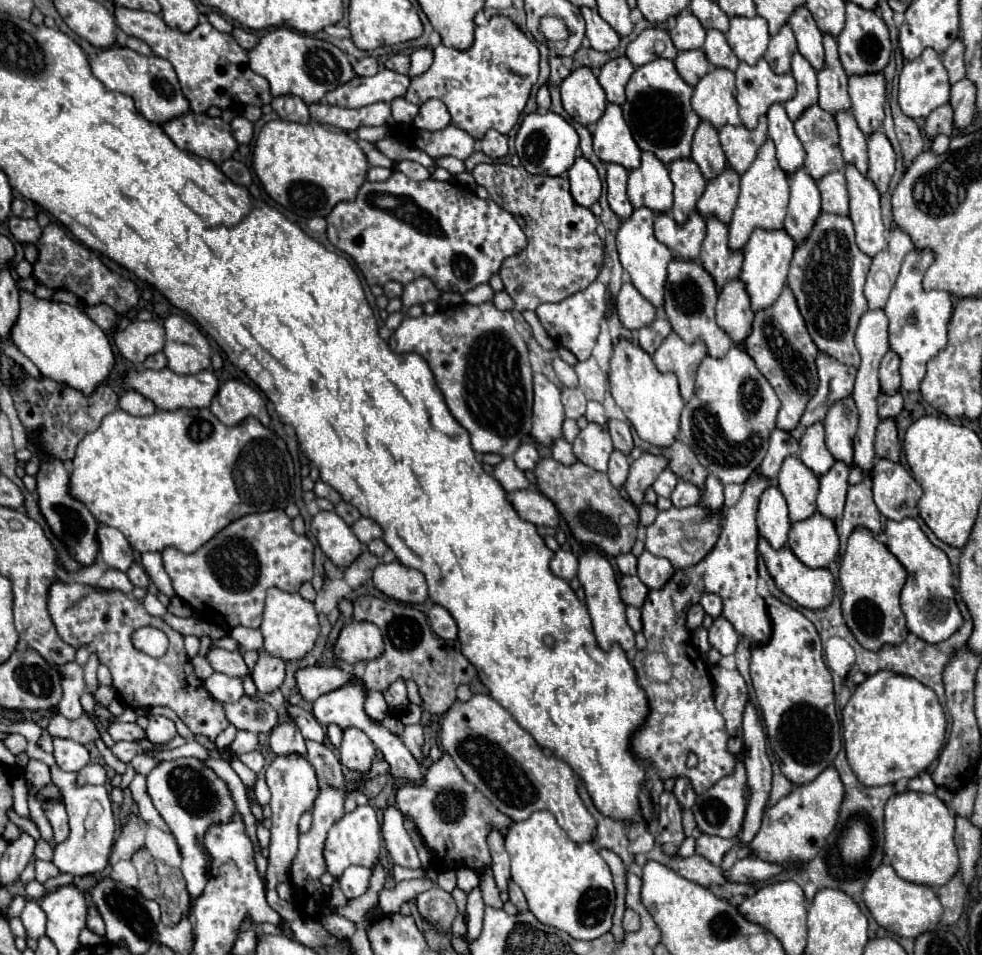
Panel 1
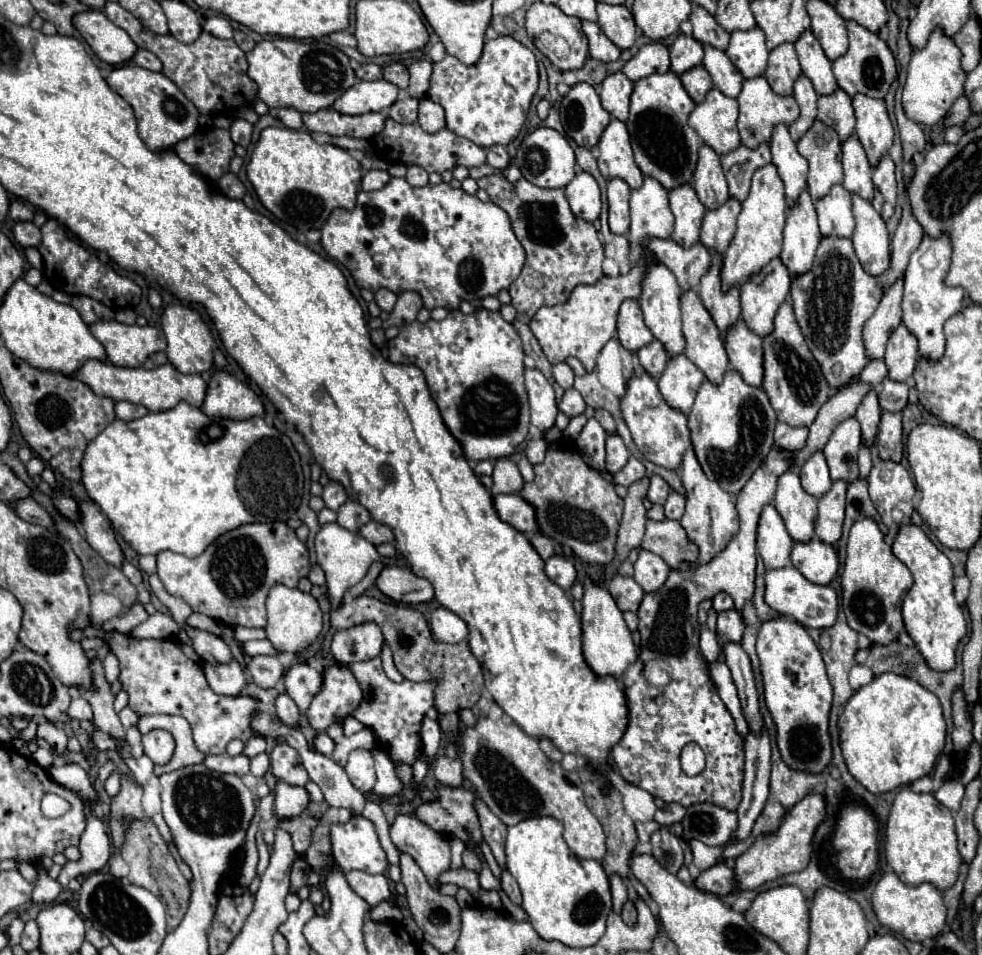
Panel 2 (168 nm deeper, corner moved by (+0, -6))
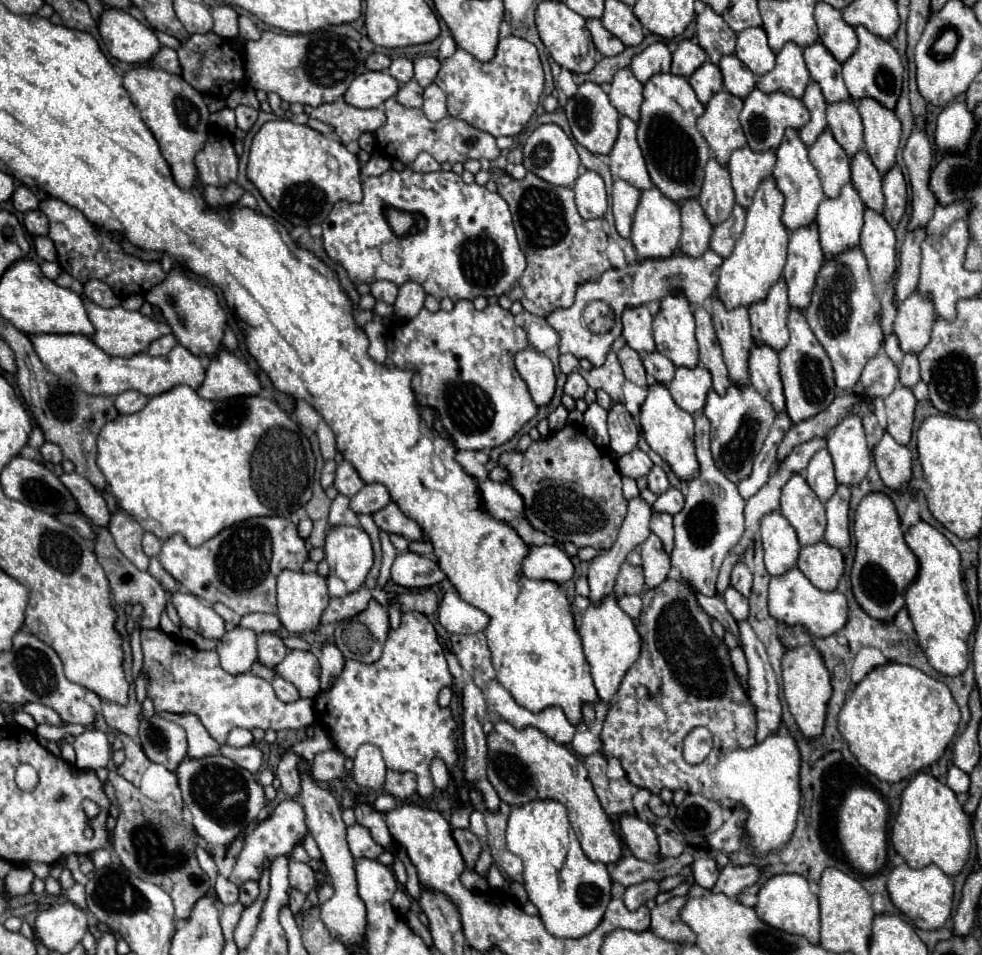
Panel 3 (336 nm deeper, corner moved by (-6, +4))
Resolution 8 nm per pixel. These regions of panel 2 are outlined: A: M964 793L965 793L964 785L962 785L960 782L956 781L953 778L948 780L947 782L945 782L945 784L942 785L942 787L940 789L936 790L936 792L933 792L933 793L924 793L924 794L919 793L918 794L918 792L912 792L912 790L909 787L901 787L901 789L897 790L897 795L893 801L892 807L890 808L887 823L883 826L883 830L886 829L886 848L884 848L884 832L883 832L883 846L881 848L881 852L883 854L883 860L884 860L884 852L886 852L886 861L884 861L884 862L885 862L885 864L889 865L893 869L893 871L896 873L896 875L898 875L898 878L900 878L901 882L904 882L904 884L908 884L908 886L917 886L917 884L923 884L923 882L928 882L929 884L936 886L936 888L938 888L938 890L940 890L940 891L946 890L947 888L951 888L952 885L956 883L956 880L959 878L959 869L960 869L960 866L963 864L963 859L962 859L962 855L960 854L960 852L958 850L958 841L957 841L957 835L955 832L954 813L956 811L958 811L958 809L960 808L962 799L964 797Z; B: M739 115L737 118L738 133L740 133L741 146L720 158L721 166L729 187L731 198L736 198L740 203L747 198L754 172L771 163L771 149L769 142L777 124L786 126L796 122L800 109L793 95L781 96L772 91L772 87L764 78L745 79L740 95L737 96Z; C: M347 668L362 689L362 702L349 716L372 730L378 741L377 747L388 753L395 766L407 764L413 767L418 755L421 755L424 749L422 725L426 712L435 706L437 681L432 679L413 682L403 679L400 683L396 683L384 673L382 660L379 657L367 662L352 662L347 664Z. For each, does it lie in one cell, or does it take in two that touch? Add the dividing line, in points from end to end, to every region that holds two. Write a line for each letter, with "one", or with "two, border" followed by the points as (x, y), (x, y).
A: two, border (933, 793), (942, 803), (953, 814)
B: two, border (768, 143), (763, 142), (754, 148), (741, 145)
C: one

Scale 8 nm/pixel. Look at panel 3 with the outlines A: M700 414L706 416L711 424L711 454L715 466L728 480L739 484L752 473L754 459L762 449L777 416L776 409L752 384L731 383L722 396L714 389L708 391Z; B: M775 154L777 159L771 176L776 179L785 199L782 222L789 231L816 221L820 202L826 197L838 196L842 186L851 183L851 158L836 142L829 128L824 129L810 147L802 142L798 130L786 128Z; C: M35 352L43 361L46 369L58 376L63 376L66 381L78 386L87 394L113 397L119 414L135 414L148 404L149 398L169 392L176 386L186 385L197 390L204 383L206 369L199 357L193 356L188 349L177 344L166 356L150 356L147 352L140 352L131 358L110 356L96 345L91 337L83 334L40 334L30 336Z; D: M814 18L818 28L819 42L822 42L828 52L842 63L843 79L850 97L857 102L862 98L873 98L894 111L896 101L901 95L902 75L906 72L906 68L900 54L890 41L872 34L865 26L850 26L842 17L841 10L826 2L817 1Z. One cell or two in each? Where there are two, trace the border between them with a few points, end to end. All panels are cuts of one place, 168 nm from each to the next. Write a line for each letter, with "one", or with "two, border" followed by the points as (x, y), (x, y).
A: one
B: two, border (808, 147), (807, 154), (809, 160), (817, 172), (823, 193), (826, 196)
C: two, border (113, 397), (122, 391), (134, 389), (143, 393), (148, 399)
D: two, border (855, 27), (855, 49), (842, 63)

